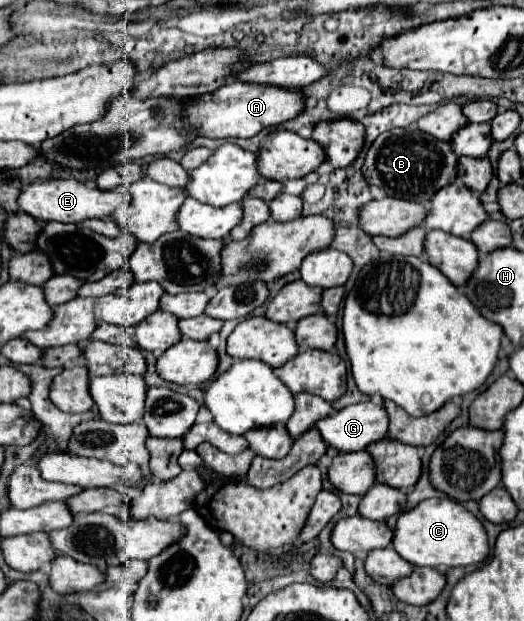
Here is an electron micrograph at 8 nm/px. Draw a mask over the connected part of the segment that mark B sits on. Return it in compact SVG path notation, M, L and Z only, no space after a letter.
M416 126L394 128L390 132L380 134L372 142L372 146L366 152L362 172L368 184L382 188L392 198L404 198L404 200L428 204L440 188L456 180L458 156L452 152L450 142L436 140L426 132L420 132Z

